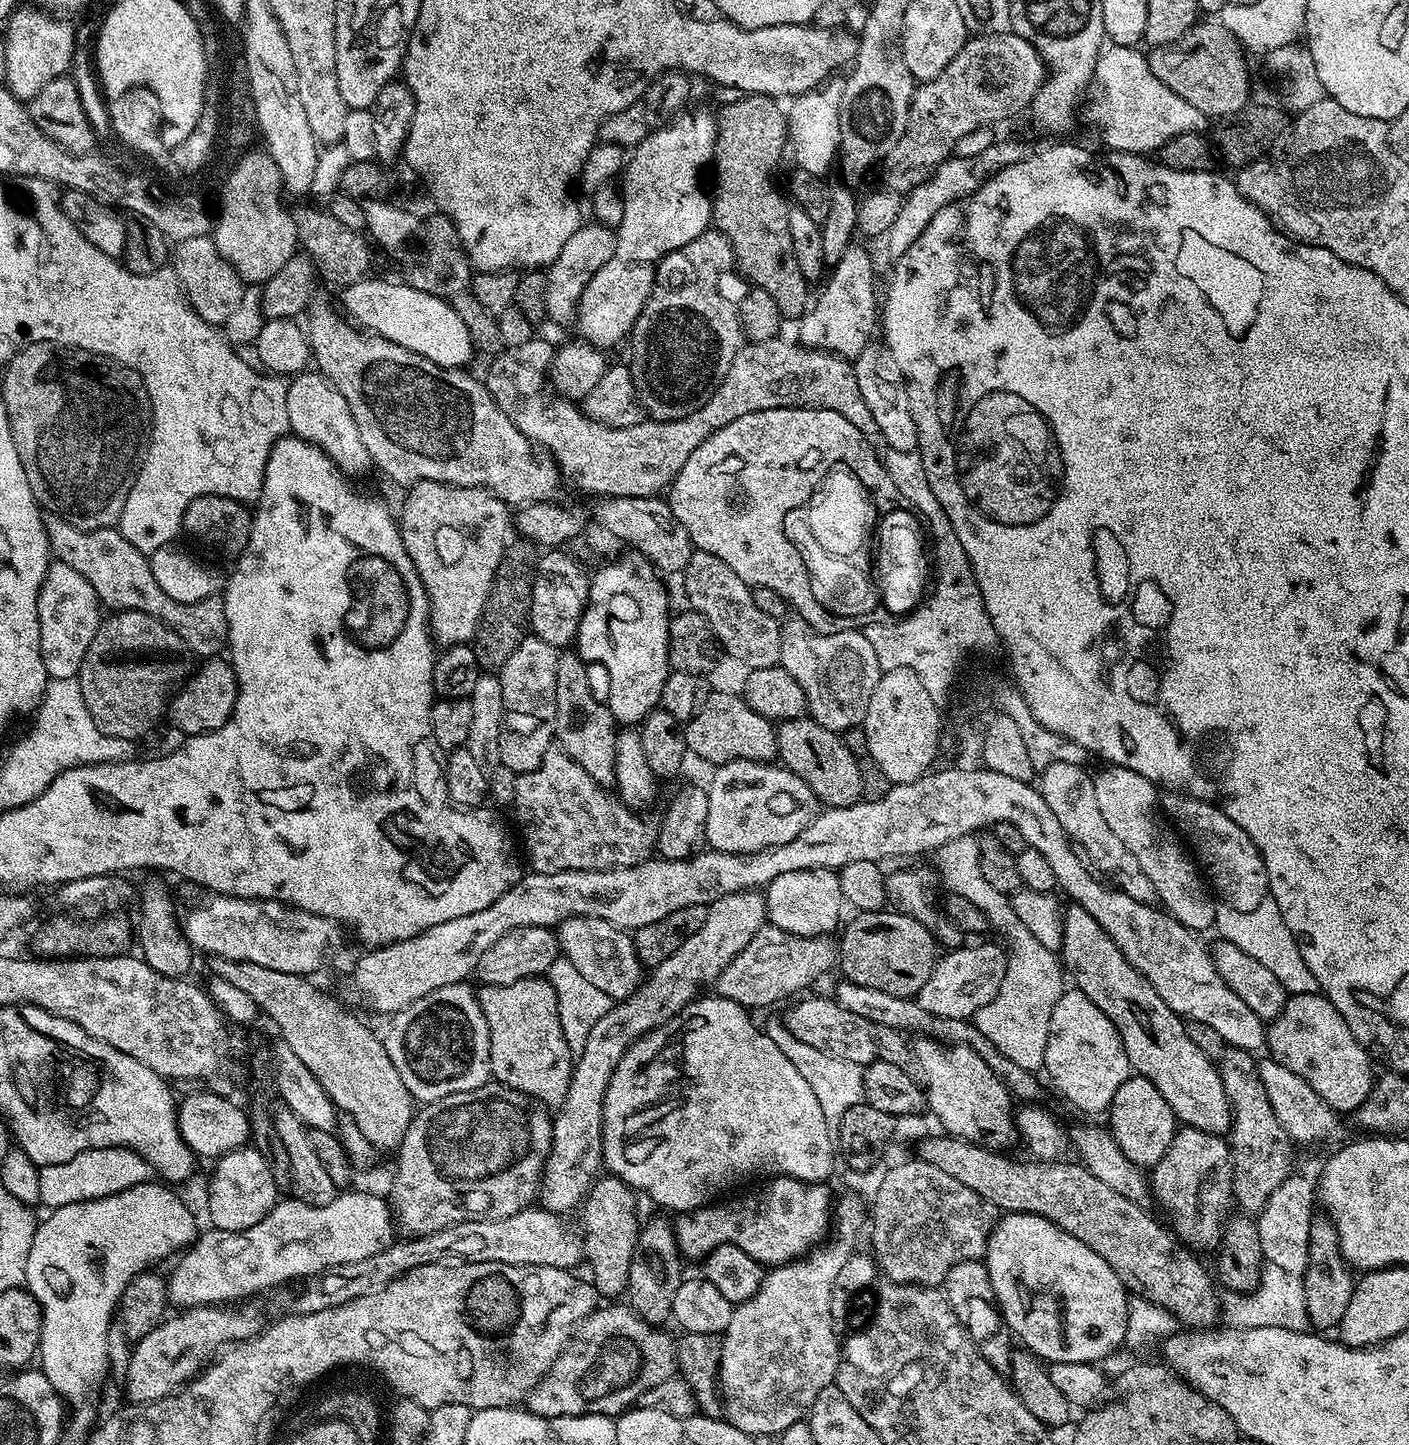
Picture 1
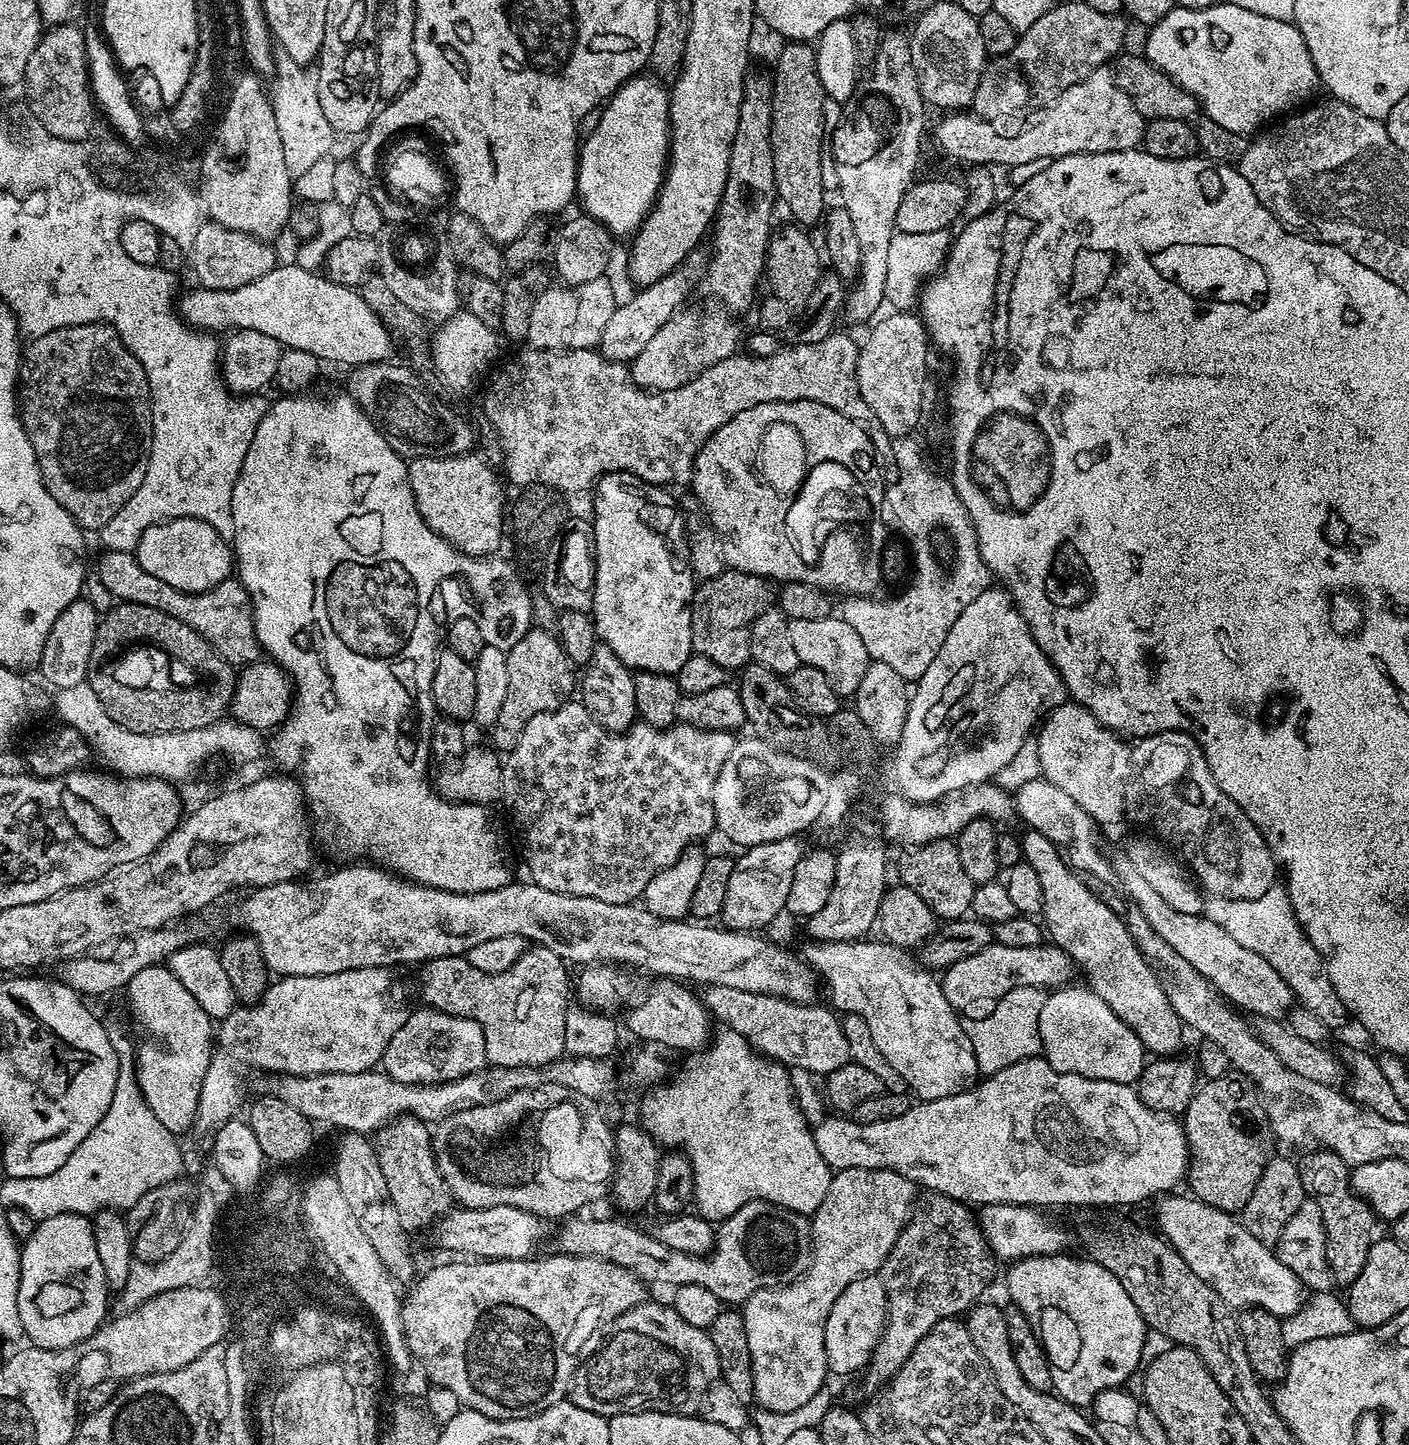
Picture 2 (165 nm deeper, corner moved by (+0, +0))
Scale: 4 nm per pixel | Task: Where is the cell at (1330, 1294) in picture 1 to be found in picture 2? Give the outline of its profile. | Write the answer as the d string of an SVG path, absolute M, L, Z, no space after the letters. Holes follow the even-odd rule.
M1312 1150L1304 1161L1299 1161L1302 1186L1307 1195L1322 1210L1322 1226L1326 1230L1326 1258L1330 1262L1332 1279L1337 1285L1347 1286L1362 1274L1366 1254L1377 1235L1378 1217L1372 1208L1352 1188L1350 1166L1338 1154L1327 1150Z

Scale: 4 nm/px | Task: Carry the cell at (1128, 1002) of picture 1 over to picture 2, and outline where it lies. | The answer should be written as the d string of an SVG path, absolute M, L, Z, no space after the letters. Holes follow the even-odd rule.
M1031 830L1025 833L1019 837L1020 855L1023 863L1034 868L1038 882L1042 882L1042 924L1047 939L1061 948L1079 971L1080 968L1084 971L1087 987L1138 1034L1149 1053L1160 1058L1179 1053L1176 1051L1180 1048L1180 1031L1185 1031L1186 1025L1178 1018L1174 1006L1170 1006L1170 998L1166 998L1166 990L1162 990L1148 959L1138 950L1125 917L1120 917L1102 897L1088 889L1089 881L1068 863L1046 834Z

